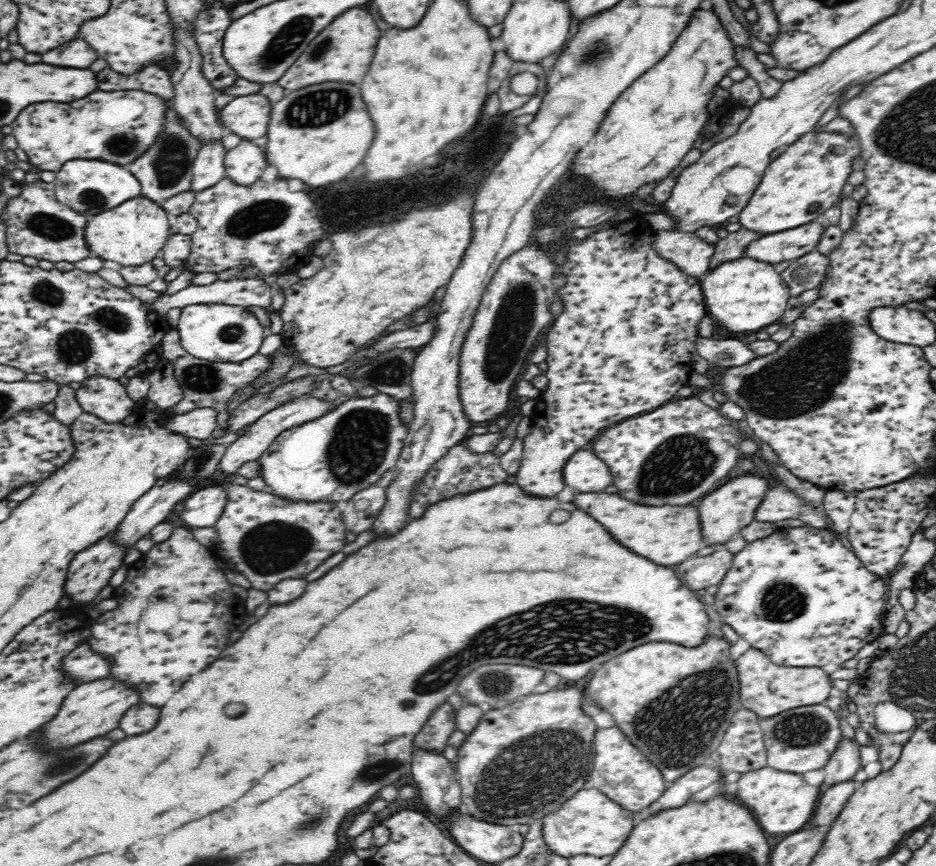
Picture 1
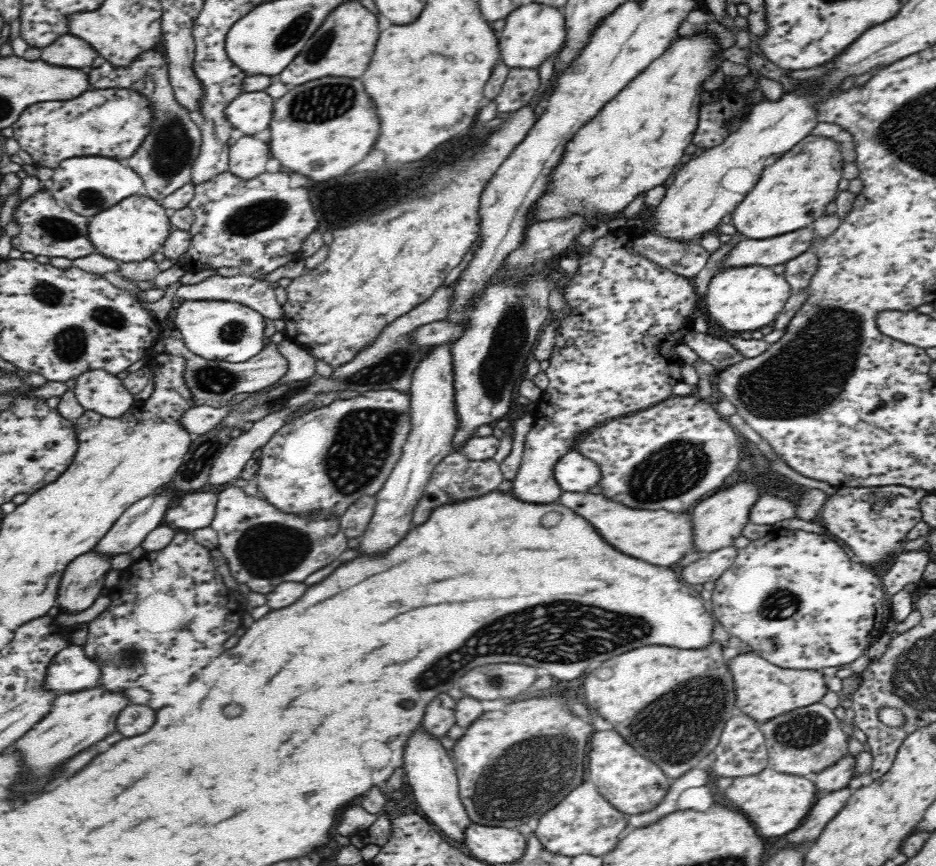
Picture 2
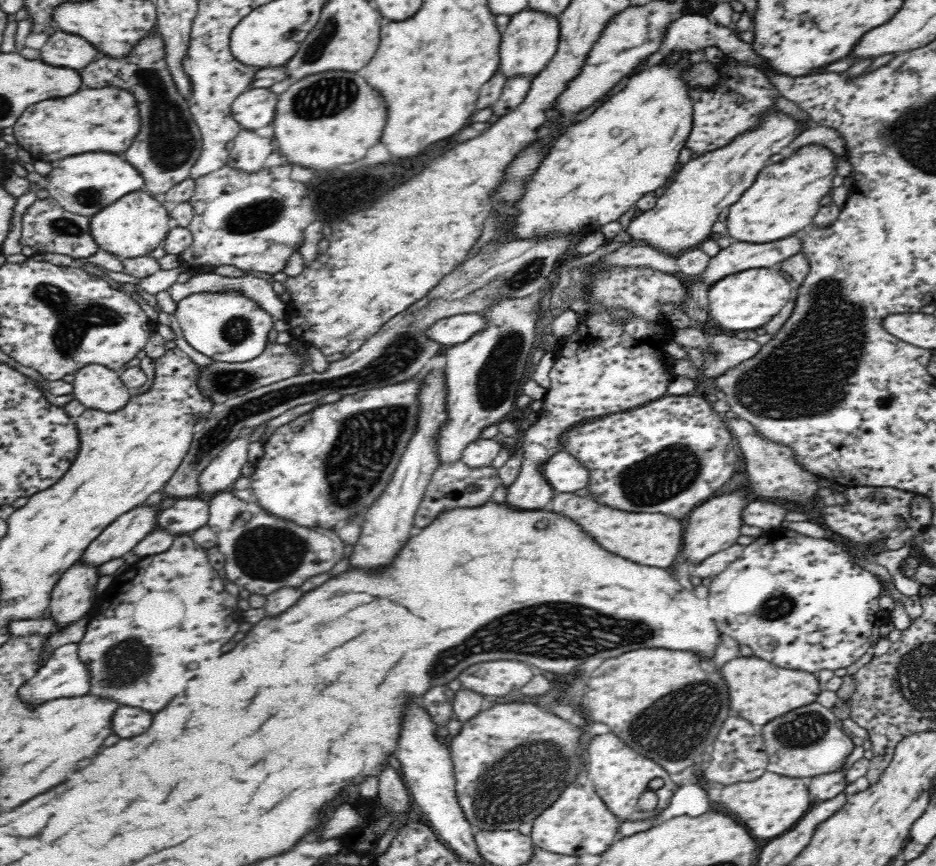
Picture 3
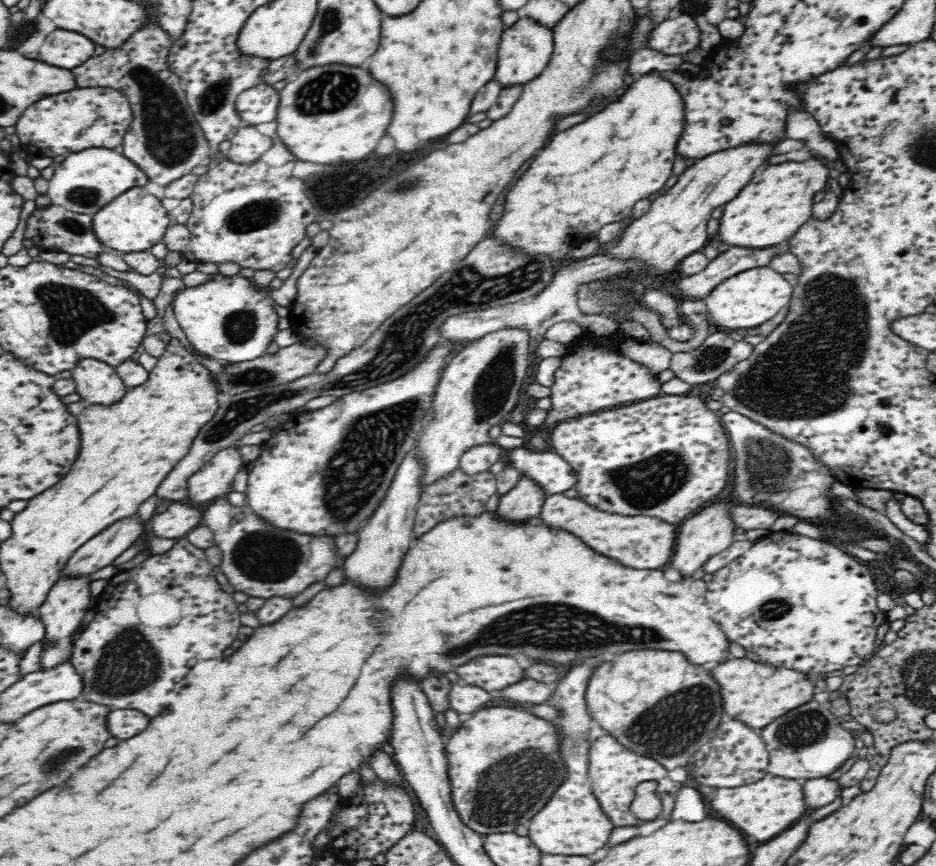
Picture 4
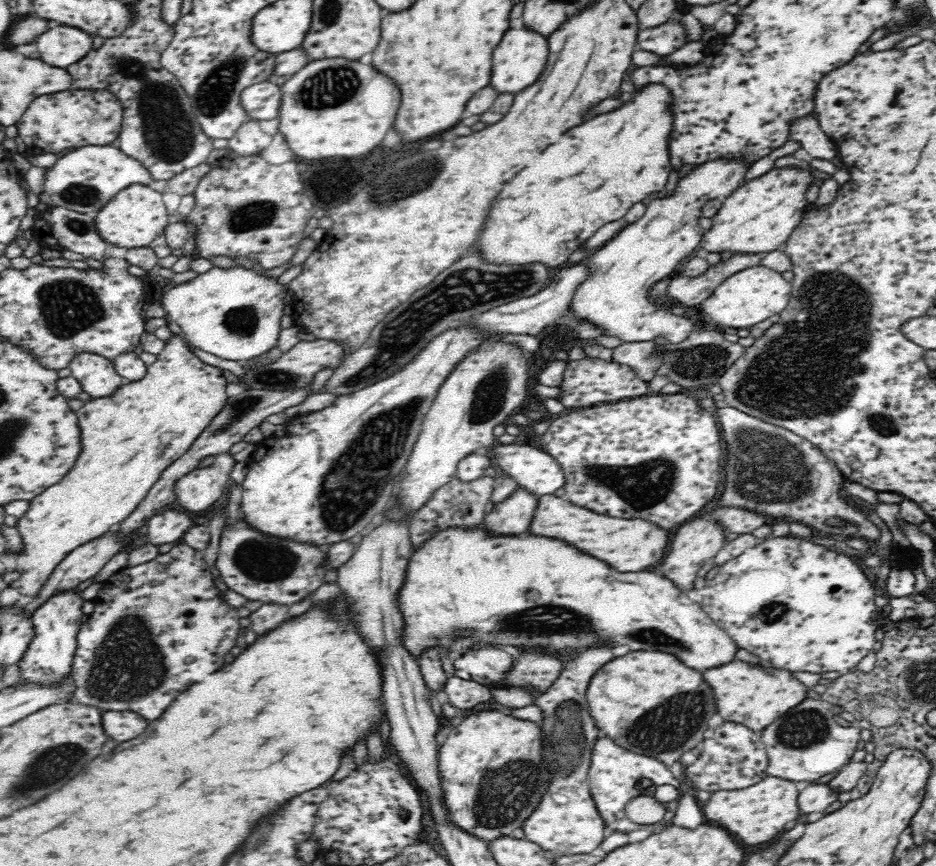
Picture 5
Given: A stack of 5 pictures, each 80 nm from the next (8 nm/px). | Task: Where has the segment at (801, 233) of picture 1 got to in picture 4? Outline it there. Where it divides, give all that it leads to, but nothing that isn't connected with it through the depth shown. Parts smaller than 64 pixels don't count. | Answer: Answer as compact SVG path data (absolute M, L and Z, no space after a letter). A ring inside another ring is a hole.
M789 243L774 244L766 248L747 248L747 246L730 246L728 250L720 252L716 258L709 260L704 270L693 274L687 278L682 278L678 282L676 292L681 294L683 298L706 298L722 280L730 278L735 274L750 270L752 268L768 267L770 261L778 255L791 252Z

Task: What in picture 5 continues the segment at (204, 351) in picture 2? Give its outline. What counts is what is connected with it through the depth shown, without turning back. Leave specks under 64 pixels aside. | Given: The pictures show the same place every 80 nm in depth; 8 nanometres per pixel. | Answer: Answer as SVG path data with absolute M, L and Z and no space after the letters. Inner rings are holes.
M236 266L225 270L213 267L209 272L199 274L186 284L168 289L160 299L170 318L182 328L182 337L187 342L200 350L218 356L218 358L242 362L243 360L257 359L261 354L276 346L281 330L280 318L283 313L289 311L289 307L284 304L284 289L285 286L278 284L274 277L258 275L253 269L248 270Z

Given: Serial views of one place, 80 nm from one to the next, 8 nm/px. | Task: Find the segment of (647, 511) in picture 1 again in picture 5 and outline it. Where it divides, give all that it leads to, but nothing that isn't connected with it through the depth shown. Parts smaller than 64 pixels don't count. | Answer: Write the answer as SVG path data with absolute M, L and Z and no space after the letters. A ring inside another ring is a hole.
M561 493L539 497L539 503L529 528L534 534L560 538L572 542L582 552L592 554L594 558L606 560L612 568L620 572L638 572L656 566L662 562L666 546L668 546L668 530L646 522L642 518L610 518L604 514L596 514L592 510L580 508L570 502Z

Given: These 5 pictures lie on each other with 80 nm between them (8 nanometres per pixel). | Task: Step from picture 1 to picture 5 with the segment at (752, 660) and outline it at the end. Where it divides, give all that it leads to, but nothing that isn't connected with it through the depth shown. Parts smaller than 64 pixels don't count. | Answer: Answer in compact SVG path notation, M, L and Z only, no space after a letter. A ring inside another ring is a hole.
M738 660L728 662L726 666L706 670L704 680L714 688L718 714L725 722L739 722L757 732L761 732L782 714L806 700L809 691L809 687L794 677L790 670L762 668L758 664Z

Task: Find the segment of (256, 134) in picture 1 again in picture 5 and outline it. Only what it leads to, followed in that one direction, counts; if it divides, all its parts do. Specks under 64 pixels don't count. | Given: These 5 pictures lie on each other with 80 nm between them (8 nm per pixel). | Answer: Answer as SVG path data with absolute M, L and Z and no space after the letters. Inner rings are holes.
M271 80L247 86L240 96L240 105L248 120L260 121L279 118L281 104L280 87Z

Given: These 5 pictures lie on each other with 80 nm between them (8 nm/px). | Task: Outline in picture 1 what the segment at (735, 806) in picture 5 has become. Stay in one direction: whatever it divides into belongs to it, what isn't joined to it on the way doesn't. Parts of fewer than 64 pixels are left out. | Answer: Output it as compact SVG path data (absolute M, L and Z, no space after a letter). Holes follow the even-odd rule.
M760 768L744 773L732 789L733 793L736 792L734 798L744 802L754 814L758 814L758 822L768 834L788 834L800 830L812 818L820 796L820 787L810 786L804 780L804 775L773 768Z

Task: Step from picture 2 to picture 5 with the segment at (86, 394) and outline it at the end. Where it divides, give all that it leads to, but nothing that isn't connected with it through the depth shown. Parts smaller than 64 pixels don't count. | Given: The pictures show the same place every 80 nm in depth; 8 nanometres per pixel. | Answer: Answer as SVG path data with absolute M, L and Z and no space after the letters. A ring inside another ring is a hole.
M80 353L70 363L71 375L78 380L82 391L92 400L110 398L124 384L113 362L100 355Z

